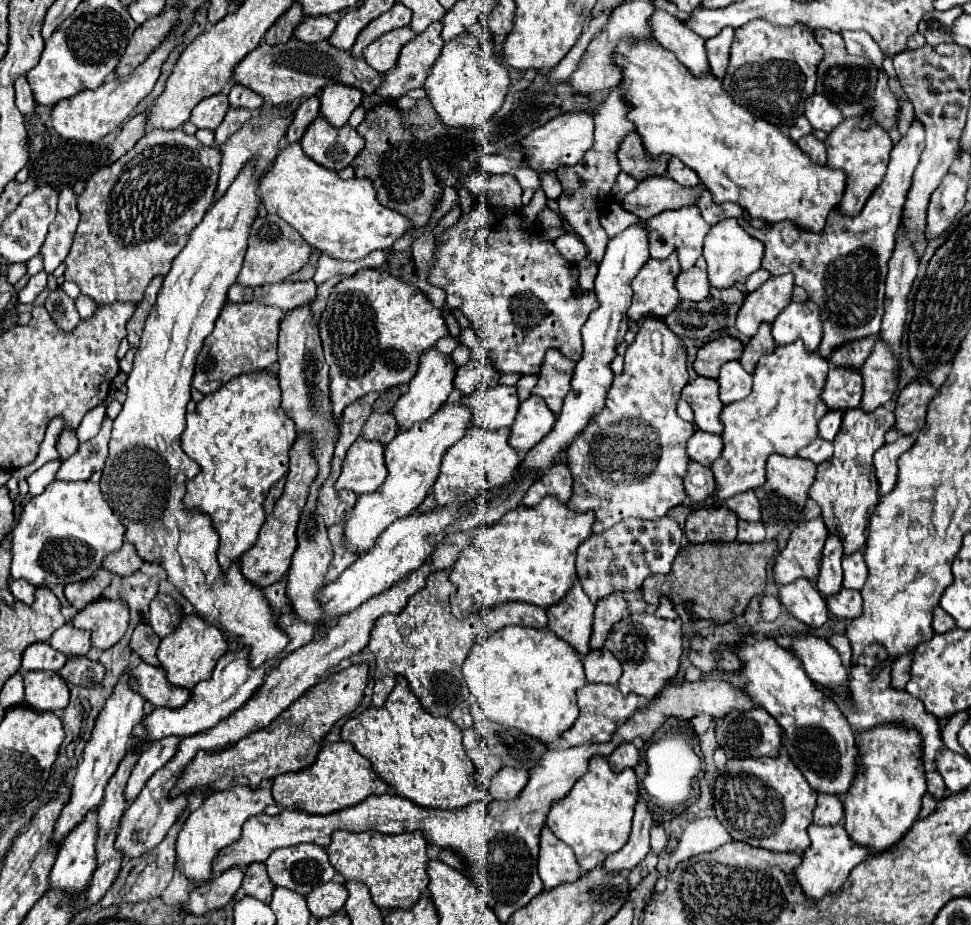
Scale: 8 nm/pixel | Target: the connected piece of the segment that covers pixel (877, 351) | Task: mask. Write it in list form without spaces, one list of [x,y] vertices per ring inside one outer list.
[[[876,334],[876,344],[868,362],[864,362],[864,396],[862,396],[862,410],[876,410],[890,402],[892,394],[898,388],[896,378],[896,358],[892,358],[892,350],[888,350],[888,342],[880,342]]]

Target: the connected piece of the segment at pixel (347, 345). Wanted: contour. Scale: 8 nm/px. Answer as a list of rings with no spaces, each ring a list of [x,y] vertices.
[[[386,268],[358,270],[354,276],[340,280],[328,298],[318,328],[324,346],[324,356],[330,366],[330,400],[334,414],[332,418],[336,424],[340,424],[344,408],[354,400],[370,392],[384,392],[392,386],[408,384],[418,370],[420,354],[432,348],[438,338],[448,334],[442,312],[428,300],[428,296],[420,288],[410,286],[400,278],[392,276]]]

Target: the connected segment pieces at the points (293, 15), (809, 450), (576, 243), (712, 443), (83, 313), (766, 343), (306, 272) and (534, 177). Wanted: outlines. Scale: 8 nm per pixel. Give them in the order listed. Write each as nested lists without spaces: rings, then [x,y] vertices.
[[[296,2],[276,20],[276,24],[266,32],[266,42],[268,44],[284,44],[294,36],[294,28],[304,20],[304,14],[300,14],[300,6]]]
[[[816,438],[814,442],[810,442],[808,446],[804,446],[800,452],[798,452],[800,458],[806,458],[806,460],[812,460],[814,464],[822,464],[824,460],[828,460],[832,456],[832,442],[828,440],[822,440],[822,438]]]
[[[574,233],[564,234],[558,237],[553,243],[560,254],[573,264],[579,263],[586,257],[586,247]]]
[[[696,430],[694,436],[688,440],[688,456],[690,460],[696,460],[704,466],[712,466],[716,458],[720,458],[724,444],[720,434],[704,434],[702,430]]]
[[[80,294],[80,296],[76,298],[76,310],[78,310],[78,314],[80,314],[82,320],[92,318],[96,308],[98,308],[98,306],[96,306],[96,302],[94,302],[92,298],[86,298],[84,294]]]
[[[764,322],[764,324],[760,324],[758,334],[746,344],[744,354],[742,354],[742,358],[740,358],[740,364],[744,366],[746,372],[752,374],[754,368],[756,368],[758,358],[760,358],[762,354],[774,352],[774,348],[776,348],[776,344],[774,344],[774,338],[772,338],[772,326]]]
[[[314,250],[312,254],[310,254],[310,260],[308,260],[308,264],[302,268],[302,270],[298,270],[296,274],[292,274],[288,280],[312,280],[312,276],[314,276],[314,272],[316,272],[316,264],[318,264],[318,258],[320,258],[322,254],[318,252],[318,250]]]
[[[528,166],[518,168],[518,170],[514,172],[514,178],[516,178],[524,188],[532,188],[532,190],[540,188],[540,178],[538,178],[538,174],[536,174],[534,170],[528,170]]]

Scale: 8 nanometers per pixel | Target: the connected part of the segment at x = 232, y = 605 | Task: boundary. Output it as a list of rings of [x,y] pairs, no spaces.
[[[254,160],[244,164],[232,186],[226,190],[222,198],[218,198],[210,210],[204,214],[202,222],[192,230],[188,244],[172,262],[170,272],[164,278],[164,284],[158,292],[158,300],[152,306],[152,312],[146,320],[142,340],[138,352],[134,356],[134,368],[128,376],[128,398],[124,402],[122,412],[114,420],[114,430],[110,438],[110,454],[106,460],[106,470],[102,472],[100,488],[104,492],[106,502],[114,508],[116,516],[126,526],[126,540],[134,544],[140,558],[146,562],[160,564],[168,580],[178,588],[178,592],[196,608],[196,612],[222,630],[226,640],[234,640],[240,648],[248,648],[250,666],[260,668],[264,662],[276,658],[282,650],[286,650],[290,638],[280,630],[276,622],[276,614],[272,614],[272,606],[264,602],[264,590],[252,584],[240,570],[240,560],[232,562],[228,570],[220,570],[218,566],[218,540],[220,534],[212,526],[212,518],[200,510],[190,510],[184,506],[186,484],[200,472],[200,466],[184,454],[180,448],[180,436],[186,428],[186,404],[190,402],[190,388],[194,376],[194,362],[208,334],[214,330],[214,322],[226,304],[228,288],[236,282],[240,274],[240,266],[244,260],[244,250],[248,250],[248,230],[258,216],[260,186],[262,176],[254,172]]]

